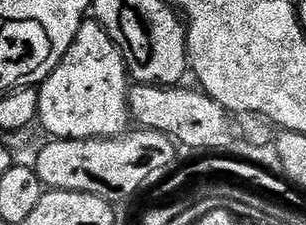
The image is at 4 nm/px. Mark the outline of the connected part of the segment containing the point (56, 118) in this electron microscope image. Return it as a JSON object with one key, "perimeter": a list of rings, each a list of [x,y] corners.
{"perimeter":[[[84,21],[73,37],[66,53],[58,56],[52,72],[46,80],[38,84],[39,117],[38,126],[48,131],[51,139],[114,139],[132,126],[131,112],[127,110],[129,76],[127,63],[119,51],[119,46],[109,37],[107,30],[94,21]]]}

